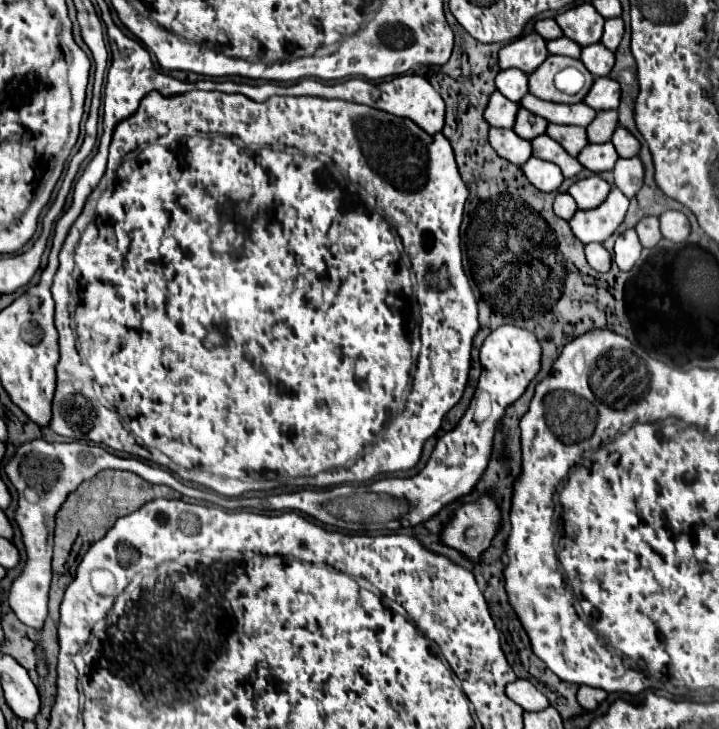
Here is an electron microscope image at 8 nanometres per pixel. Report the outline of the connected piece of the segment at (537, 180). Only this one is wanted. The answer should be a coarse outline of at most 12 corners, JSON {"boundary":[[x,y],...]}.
{"boundary":[[531,157],[523,167],[527,179],[553,193],[563,183],[555,163]]}

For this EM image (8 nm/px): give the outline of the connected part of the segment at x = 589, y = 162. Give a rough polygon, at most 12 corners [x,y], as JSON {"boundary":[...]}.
{"boundary":[[589,143],[577,157],[593,173],[611,171],[619,159],[613,143]]}

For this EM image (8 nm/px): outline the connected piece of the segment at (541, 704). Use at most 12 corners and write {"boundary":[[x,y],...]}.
{"boundary":[[527,679],[507,685],[507,695],[525,711],[543,711],[549,699]]}

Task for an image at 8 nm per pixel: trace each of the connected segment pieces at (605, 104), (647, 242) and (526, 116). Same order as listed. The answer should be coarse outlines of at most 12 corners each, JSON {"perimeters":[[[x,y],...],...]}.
{"perimeters":[[[597,77],[583,101],[597,111],[617,109],[621,87]],[[643,217],[635,231],[643,247],[661,241],[657,217]],[[521,107],[513,131],[531,141],[545,135],[547,119]]]}

